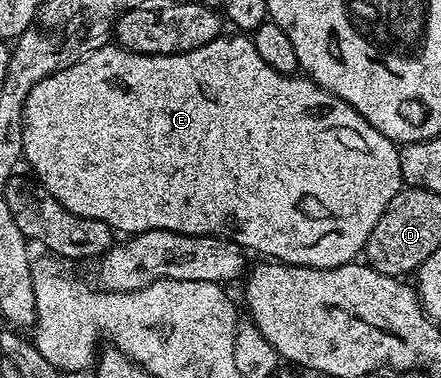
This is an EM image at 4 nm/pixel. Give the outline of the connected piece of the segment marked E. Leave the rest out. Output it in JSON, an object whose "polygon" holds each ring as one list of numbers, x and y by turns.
{"polygon":[[220,35,212,43,204,43,204,47,196,47,196,51,172,55,133,53,117,43,107,43,72,67,40,79,40,83,28,91,28,99,24,103,22,156,25,164,30,164,29,172,60,204,68,207,68,211,88,219,100,219,122,235,159,229,197,237,227,237,251,254,263,253,266,256,263,258,283,265,335,269,351,264,357,258,354,256,357,253,359,256,365,250,368,235,372,235,372,227,376,227,388,203,392,203,392,199,404,188,400,175,399,146,380,135,380,131,376,131,376,127,372,127,372,123,368,123,360,111,309,77,281,73,268,67,268,63,260,59,249,36,226,36]]}

